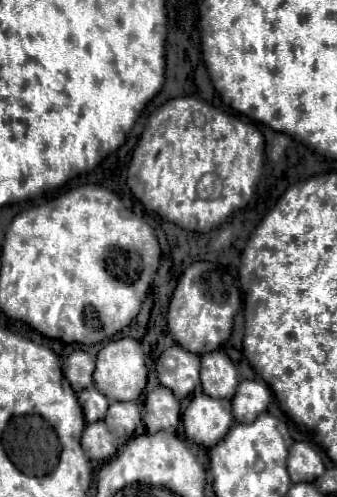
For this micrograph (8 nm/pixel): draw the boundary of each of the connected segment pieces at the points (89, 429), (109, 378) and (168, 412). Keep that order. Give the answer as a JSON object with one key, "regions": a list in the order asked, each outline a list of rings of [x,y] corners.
{"regions":[[[[97,421],[97,423],[85,425],[83,437],[81,437],[81,445],[83,445],[85,455],[91,461],[107,461],[109,457],[115,455],[119,441],[109,431],[105,421]]],[[[125,337],[119,341],[109,341],[97,355],[97,369],[95,369],[95,387],[111,401],[137,401],[141,391],[147,385],[147,367],[143,359],[143,349],[139,341]]],[[[157,387],[147,395],[145,415],[143,415],[147,433],[157,433],[157,431],[175,433],[179,427],[179,417],[181,417],[179,401],[167,387]]]]}

